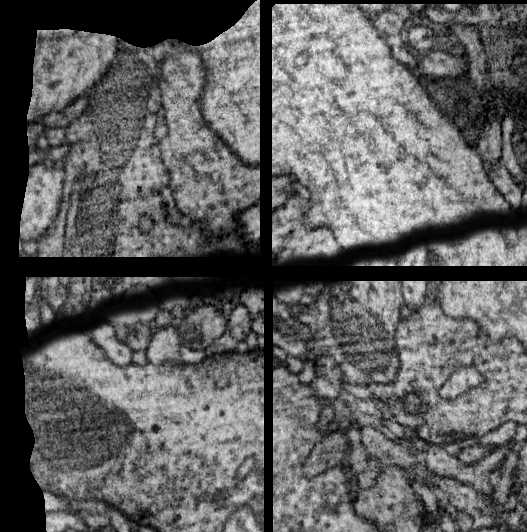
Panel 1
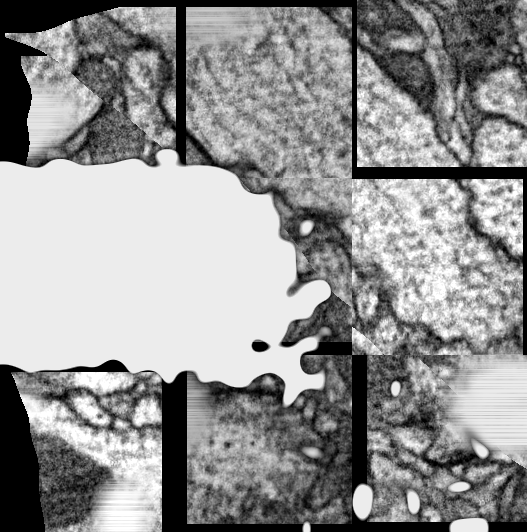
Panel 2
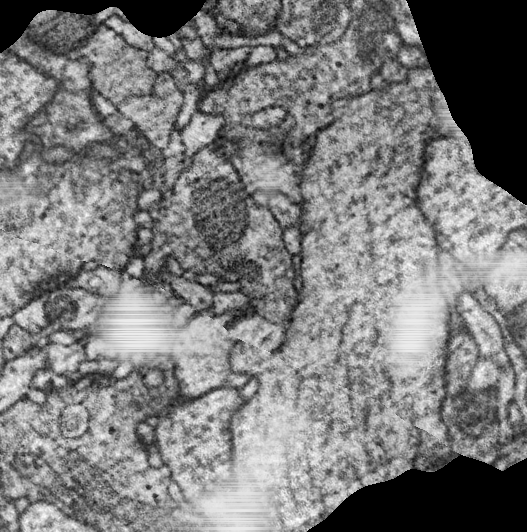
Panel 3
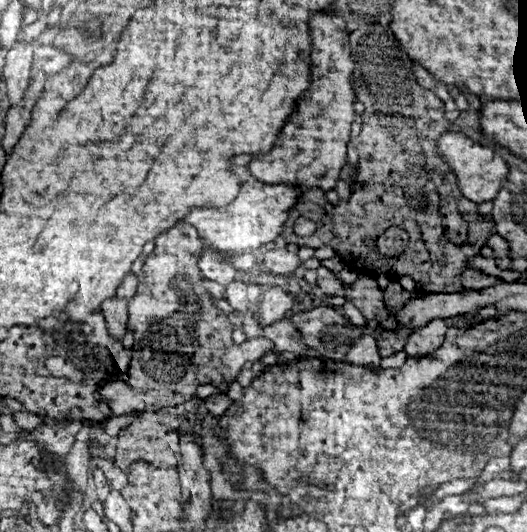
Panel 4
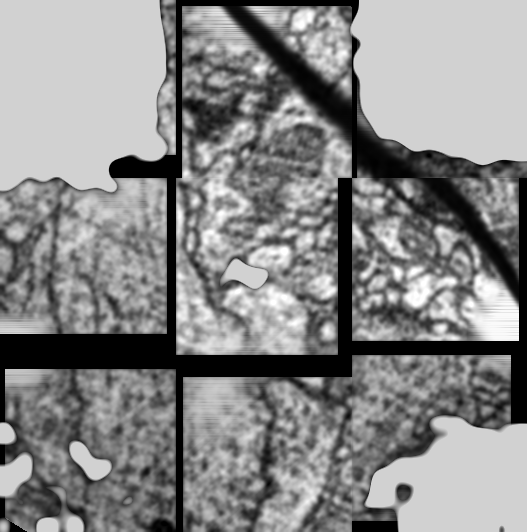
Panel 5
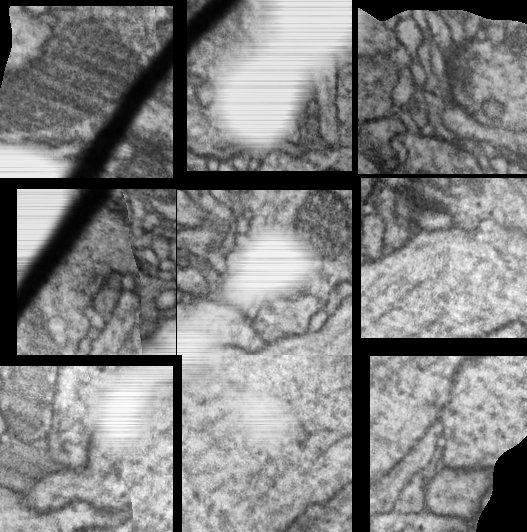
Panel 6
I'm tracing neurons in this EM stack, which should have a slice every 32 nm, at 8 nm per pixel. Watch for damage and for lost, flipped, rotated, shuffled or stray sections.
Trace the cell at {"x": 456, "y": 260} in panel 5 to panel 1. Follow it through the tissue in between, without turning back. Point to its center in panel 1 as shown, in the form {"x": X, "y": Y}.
{"x": 139, "y": 338}

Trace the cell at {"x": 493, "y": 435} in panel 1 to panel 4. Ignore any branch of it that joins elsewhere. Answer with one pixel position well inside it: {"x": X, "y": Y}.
{"x": 27, "y": 421}

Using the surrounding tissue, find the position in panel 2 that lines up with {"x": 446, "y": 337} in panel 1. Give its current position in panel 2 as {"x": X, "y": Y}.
{"x": 397, "y": 342}

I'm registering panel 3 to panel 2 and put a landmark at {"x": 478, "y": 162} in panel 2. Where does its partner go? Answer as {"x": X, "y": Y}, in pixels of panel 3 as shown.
{"x": 449, "y": 241}

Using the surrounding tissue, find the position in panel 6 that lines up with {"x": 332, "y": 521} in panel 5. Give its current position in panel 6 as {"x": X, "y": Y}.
{"x": 37, "y": 373}

